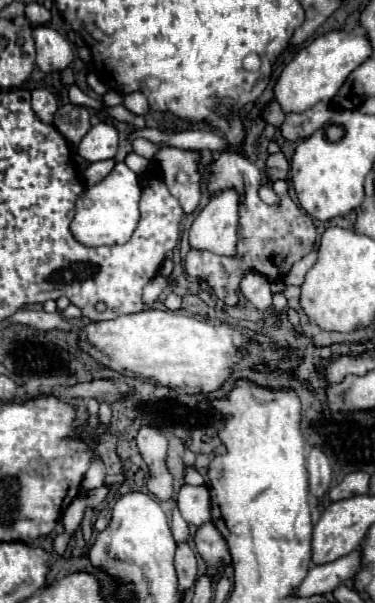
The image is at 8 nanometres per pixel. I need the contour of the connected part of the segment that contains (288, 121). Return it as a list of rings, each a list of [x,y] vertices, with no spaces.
[[[315,104],[313,108],[301,112],[301,114],[287,114],[283,126],[281,126],[281,134],[287,140],[301,140],[301,138],[309,138],[317,128],[323,128],[329,118],[331,118],[333,110],[329,108],[329,104]]]

